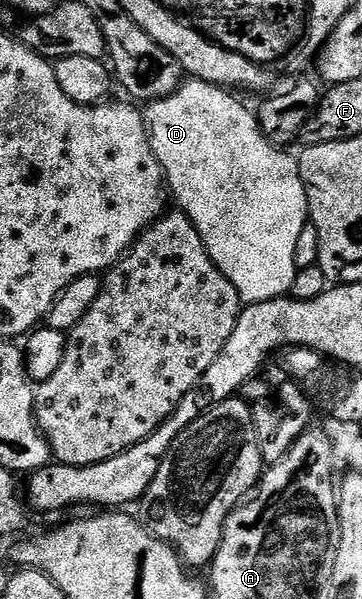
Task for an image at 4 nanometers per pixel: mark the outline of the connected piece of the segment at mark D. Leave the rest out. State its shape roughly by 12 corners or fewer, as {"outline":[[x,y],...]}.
{"outline":[[231,90],[147,104],[175,206],[241,304],[283,299],[300,164]]}

